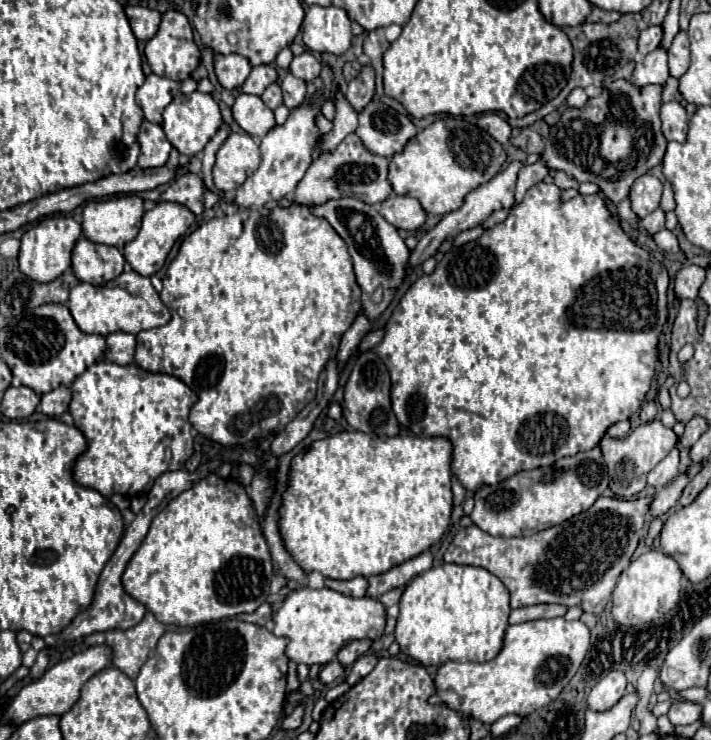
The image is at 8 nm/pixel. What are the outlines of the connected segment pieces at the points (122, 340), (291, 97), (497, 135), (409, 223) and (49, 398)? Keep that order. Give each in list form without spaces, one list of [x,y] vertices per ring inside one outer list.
[[[114,332],[106,336],[106,360],[116,362],[120,366],[134,362],[136,350],[136,336],[128,332]]]
[[[290,72],[286,74],[286,78],[282,80],[280,86],[282,86],[282,92],[284,92],[284,104],[290,110],[298,108],[306,100],[306,82],[296,78],[296,76],[292,76]]]
[[[488,112],[484,114],[480,120],[478,120],[478,126],[484,128],[494,140],[498,140],[500,144],[506,144],[510,140],[510,134],[512,134],[512,128],[506,120],[502,120],[498,114],[494,112]]]
[[[392,194],[378,206],[378,212],[400,230],[416,230],[426,222],[420,202],[412,196]]]
[[[58,386],[52,392],[46,392],[40,396],[40,412],[46,416],[58,418],[68,410],[70,404],[70,388],[68,386]]]

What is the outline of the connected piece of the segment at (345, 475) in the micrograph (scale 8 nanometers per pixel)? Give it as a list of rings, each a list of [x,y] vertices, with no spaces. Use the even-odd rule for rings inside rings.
[[[358,430],[350,432],[338,432],[334,436],[316,440],[308,446],[306,452],[300,452],[292,458],[290,462],[290,472],[288,472],[288,488],[282,494],[282,504],[278,508],[280,520],[278,528],[282,534],[284,548],[290,552],[296,564],[304,572],[320,572],[324,578],[334,578],[334,580],[350,580],[356,576],[370,578],[374,574],[382,574],[418,554],[428,550],[432,544],[436,544],[442,534],[446,532],[446,526],[450,522],[450,512],[452,512],[452,490],[450,490],[450,460],[452,460],[452,444],[448,438],[418,438],[418,436],[376,436],[376,434],[364,434]]]

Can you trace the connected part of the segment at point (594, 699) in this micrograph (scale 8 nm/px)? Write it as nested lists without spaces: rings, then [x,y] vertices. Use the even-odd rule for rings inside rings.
[[[612,670],[588,694],[588,708],[604,712],[626,694],[626,676],[622,670]]]

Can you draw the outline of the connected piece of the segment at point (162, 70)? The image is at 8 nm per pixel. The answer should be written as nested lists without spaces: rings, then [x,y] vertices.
[[[166,10],[162,14],[160,30],[156,32],[154,38],[148,40],[148,44],[144,48],[144,56],[156,76],[166,76],[176,82],[186,80],[200,64],[200,50],[194,42],[194,34],[192,34],[192,26],[190,26],[188,18],[178,10]]]

